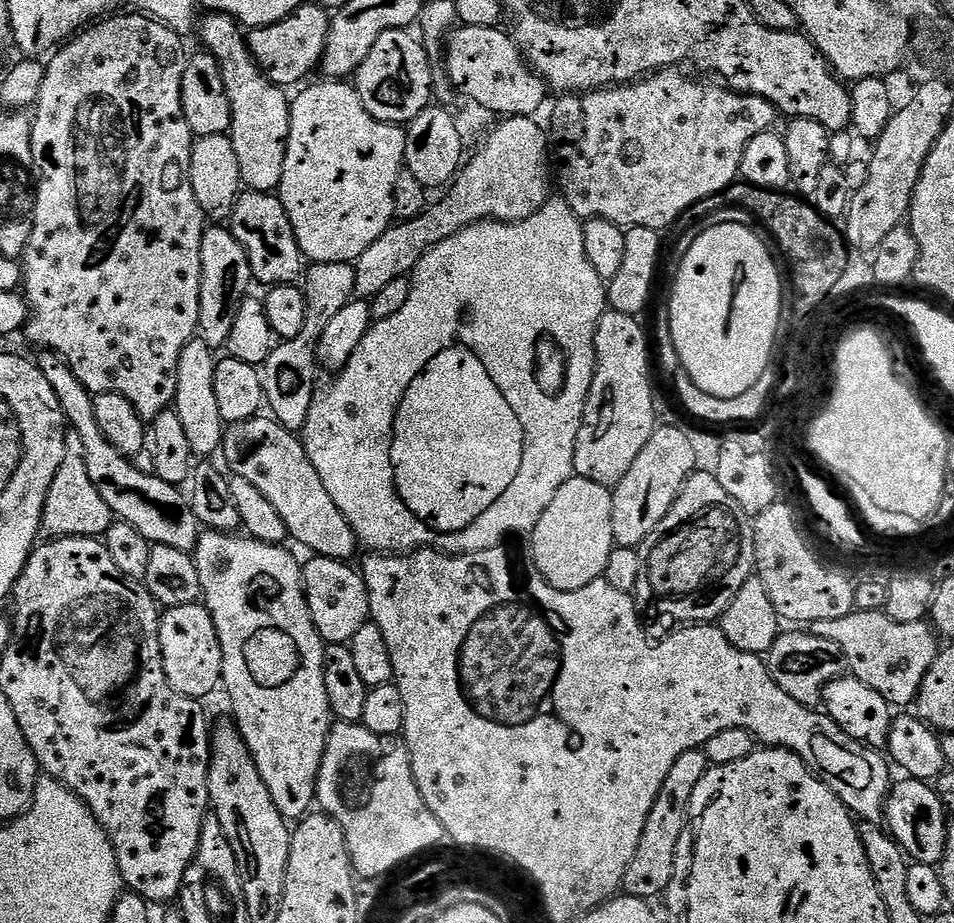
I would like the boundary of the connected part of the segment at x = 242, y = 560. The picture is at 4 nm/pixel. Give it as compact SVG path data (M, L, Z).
M208 530L196 542L194 559L198 566L202 603L212 616L222 646L222 662L224 663L222 688L223 691L228 691L228 696L232 699L233 713L231 712L231 715L235 719L236 729L242 734L242 738L258 766L258 774L262 774L262 782L266 782L266 786L270 790L270 798L274 798L274 806L278 806L278 810L284 815L285 820L296 822L309 815L310 809L313 807L316 798L318 770L322 766L322 756L326 750L328 733L333 727L334 717L328 705L326 686L324 685L324 650L326 645L310 618L310 606L306 602L306 594L304 593L304 570L301 561L296 561L286 549L287 547L279 544L258 542L247 534Z

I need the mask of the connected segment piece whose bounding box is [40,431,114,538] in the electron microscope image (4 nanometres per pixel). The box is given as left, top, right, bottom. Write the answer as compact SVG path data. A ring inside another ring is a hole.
M69 431L64 438L64 457L62 466L58 466L58 474L54 474L54 482L46 494L46 506L42 514L40 527L48 538L65 536L103 537L109 526L114 523L110 506L102 502L102 494L94 490L94 482L90 482L90 474L86 474L86 458L82 454L82 438Z

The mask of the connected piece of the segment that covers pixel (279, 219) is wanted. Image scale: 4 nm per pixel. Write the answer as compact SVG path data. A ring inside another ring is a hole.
M241 191L239 198L230 217L230 227L234 238L242 242L242 250L250 258L253 277L260 280L264 286L275 286L277 284L295 285L301 279L302 273L306 268L306 257L298 246L298 238L294 234L294 226L290 226L290 218L284 209L284 203L281 202L279 195L271 192L249 192Z

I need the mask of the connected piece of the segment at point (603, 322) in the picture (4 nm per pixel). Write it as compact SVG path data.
M605 311L594 334L596 373L584 411L584 421L578 430L574 450L575 475L590 478L613 489L626 470L634 466L634 458L642 454L642 446L650 442L658 427L654 416L652 393L654 385L648 377L648 336L641 321L621 312Z

